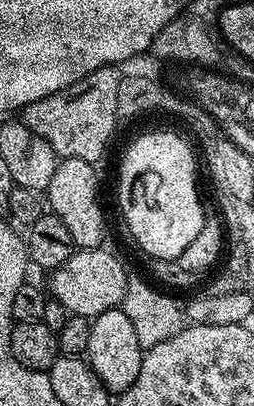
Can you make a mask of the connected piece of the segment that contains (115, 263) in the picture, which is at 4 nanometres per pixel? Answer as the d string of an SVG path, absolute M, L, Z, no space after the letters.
M74 249L73 255L68 258L65 265L58 266L56 270L52 271L50 278L53 279L50 280L49 286L47 285L47 290L54 301L63 304L66 315L77 315L92 320L98 318L103 312L120 307L123 296L127 292L127 284L129 283L131 274L130 271L125 271L124 264L111 251L105 249Z

